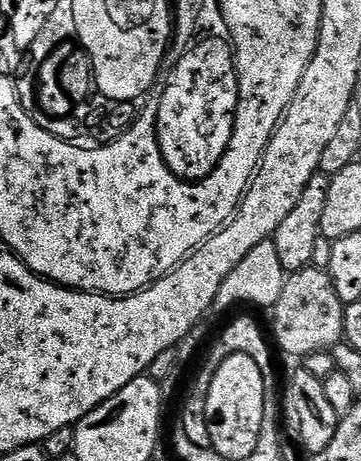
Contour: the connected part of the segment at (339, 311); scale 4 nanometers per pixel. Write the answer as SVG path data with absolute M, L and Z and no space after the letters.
M309 267L297 273L289 273L284 279L282 295L278 295L278 303L270 309L273 333L271 336L274 341L276 336L275 344L278 349L280 344L282 352L297 359L303 359L312 352L331 351L344 340L344 306L325 270Z

